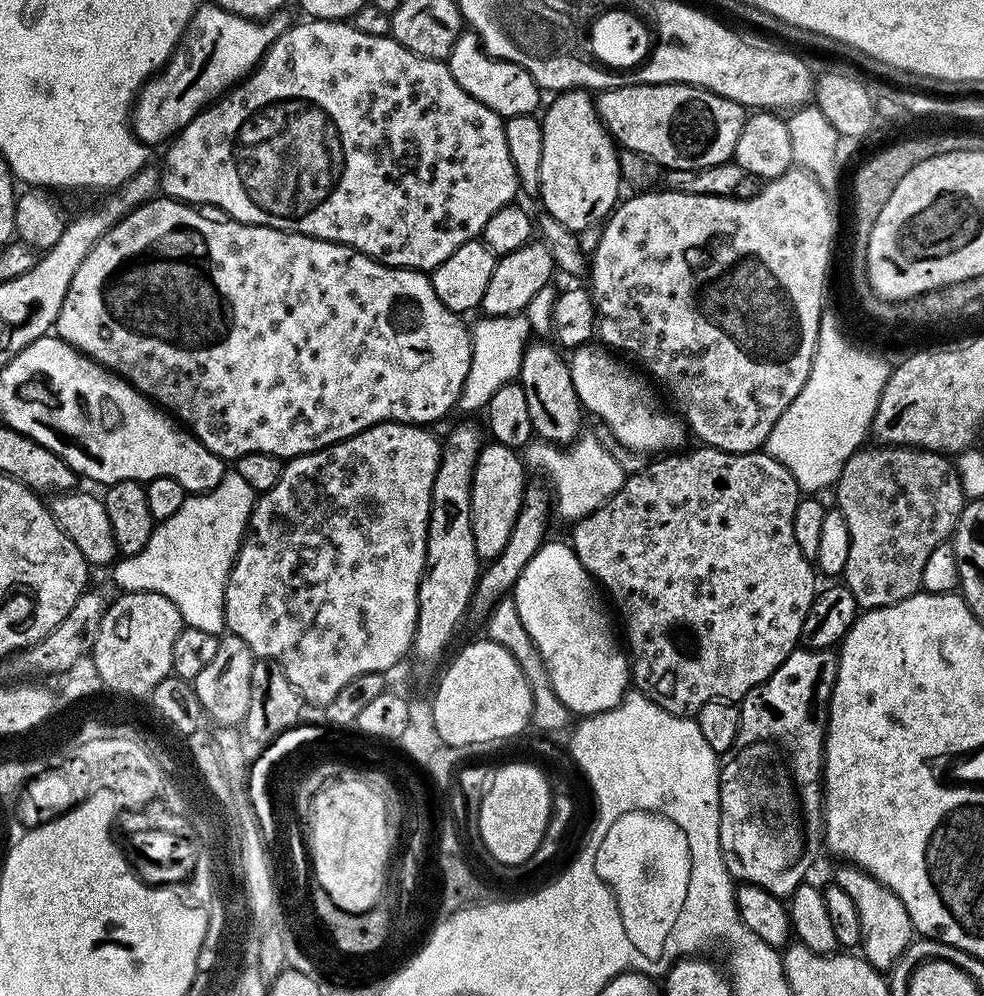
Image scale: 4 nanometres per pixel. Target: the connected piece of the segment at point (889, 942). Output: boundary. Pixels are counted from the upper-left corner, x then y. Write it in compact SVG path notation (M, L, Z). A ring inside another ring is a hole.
M844 862L839 866L841 868L834 876L834 883L842 886L842 890L850 894L854 906L858 906L858 918L862 921L860 948L863 959L877 970L891 969L914 939L912 919L910 914L906 914L906 906L900 901L898 894L894 894L885 884L878 882L855 864Z

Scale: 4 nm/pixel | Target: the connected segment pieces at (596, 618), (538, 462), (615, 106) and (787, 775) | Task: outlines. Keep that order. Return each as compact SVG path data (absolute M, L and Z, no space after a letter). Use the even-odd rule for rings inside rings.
M555 538L545 542L526 562L514 599L526 634L534 638L534 646L542 654L550 686L554 686L554 694L562 698L569 713L580 712L586 717L618 706L630 688L630 660L621 641L616 641L601 589L582 566L571 543L563 544Z
M593 434L581 435L575 444L557 446L548 441L534 440L524 450L525 463L540 468L548 478L554 495L554 510L570 522L588 516L610 499L624 485L626 473L615 458Z
M631 84L625 88L606 88L595 97L596 112L600 116L600 121L608 130L608 135L620 148L628 148L631 152L637 152L643 156L649 156L661 169L677 168L678 170L694 170L695 168L705 168L706 166L718 166L729 163L733 159L735 144L738 142L739 134L742 132L746 119L746 109L744 105L734 102L730 98L722 98L713 92L707 92L704 88L694 88L691 84Z
M803 646L797 647L795 652L791 652L786 658L786 662L782 662L782 666L778 666L778 670L774 670L774 674L766 681L765 684L760 684L754 690L750 690L744 699L739 701L738 707L740 710L740 725L738 726L738 738L734 738L734 746L730 746L728 752L723 753L722 759L719 761L718 767L720 770L720 849L722 850L722 858L724 859L724 865L726 870L731 874L733 881L743 882L745 884L753 884L759 888L765 888L770 894L781 898L791 897L792 891L799 886L799 884L805 883L809 879L808 871L812 868L812 863L816 860L816 855L819 854L820 848L822 852L822 841L824 839L824 785L822 783L822 749L824 746L824 734L828 730L828 703L832 697L832 691L834 690L834 682L836 681L836 675L838 674L838 656L835 651L825 650L819 652L813 648L805 648Z

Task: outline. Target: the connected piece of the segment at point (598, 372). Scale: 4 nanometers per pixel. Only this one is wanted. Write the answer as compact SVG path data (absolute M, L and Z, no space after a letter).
M592 342L581 345L571 353L574 390L585 413L592 415L593 412L599 423L608 426L617 442L635 452L660 454L665 450L679 449L676 447L686 437L685 425L660 405L655 392L657 389L650 383L649 377L635 367L627 368L620 360L623 359Z

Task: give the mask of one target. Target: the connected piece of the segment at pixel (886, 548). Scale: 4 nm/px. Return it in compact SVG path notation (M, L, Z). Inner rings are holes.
M880 444L875 446L876 448L868 447L861 446L857 448L848 457L845 464L839 465L840 477L834 481L834 488L836 488L835 507L842 514L842 518L846 518L846 530L850 530L850 558L846 558L842 583L854 594L857 609L860 610L897 604L921 591L922 570L926 567L930 554L934 554L934 550L938 550L938 546L945 543L955 533L956 523L966 503L966 494L962 490L960 475L956 473L955 463L947 455L939 452L928 452L925 448L899 448L897 444Z

